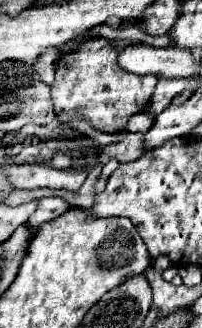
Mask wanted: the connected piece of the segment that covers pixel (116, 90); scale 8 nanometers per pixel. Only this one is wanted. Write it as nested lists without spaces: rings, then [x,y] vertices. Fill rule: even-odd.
[[[95,37],[95,39],[87,39],[75,51],[69,51],[59,59],[55,81],[51,85],[51,97],[53,97],[53,103],[55,103],[57,119],[61,123],[71,121],[73,117],[83,117],[97,131],[117,133],[117,131],[123,131],[127,127],[127,121],[129,121],[131,115],[145,111],[145,107],[147,107],[159,79],[155,75],[131,75],[129,71],[119,67],[117,55],[119,55],[119,51],[113,49],[111,41]]]

